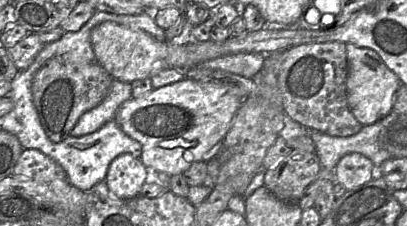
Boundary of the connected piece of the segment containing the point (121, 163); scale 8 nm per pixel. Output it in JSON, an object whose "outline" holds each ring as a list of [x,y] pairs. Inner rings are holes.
{"outline":[[[123,153],[110,163],[105,181],[114,197],[129,199],[139,195],[149,179],[149,169],[140,158]]]}

